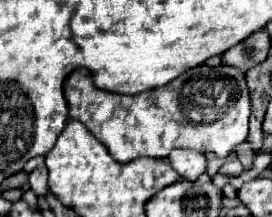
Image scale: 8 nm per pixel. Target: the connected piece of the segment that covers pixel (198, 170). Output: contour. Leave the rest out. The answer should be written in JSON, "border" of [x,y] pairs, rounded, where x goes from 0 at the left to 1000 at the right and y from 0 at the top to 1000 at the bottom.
{"border":[[[654,682],[654,691],[640,691],[618,719],[618,747],[684,829],[713,829],[713,820],[728,820],[735,802],[757,793],[757,728],[750,728],[750,710],[713,700],[713,691]]]}

